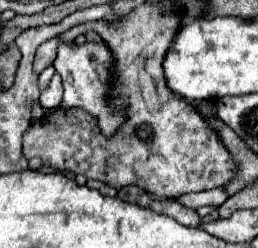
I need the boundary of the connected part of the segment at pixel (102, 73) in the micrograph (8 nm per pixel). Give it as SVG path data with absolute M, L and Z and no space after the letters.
M59 42L57 48L57 58L53 62L55 70L61 74L63 78L63 106L61 108L83 108L87 112L91 112L93 116L99 118L99 126L103 130L103 134L111 136L113 132L117 132L117 128L125 122L123 112L111 112L111 108L107 108L107 100L105 100L105 92L109 86L109 72L113 66L113 58L111 58L111 50L107 48L105 42L85 42L85 44L75 44L75 42Z

